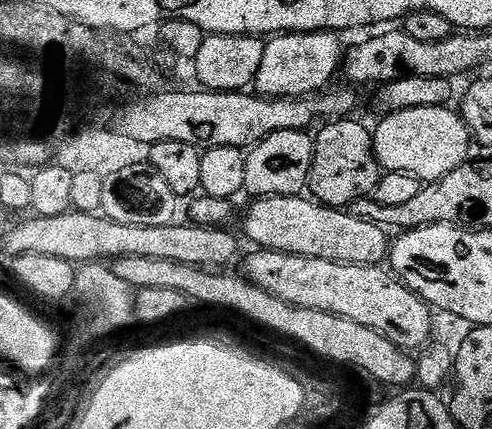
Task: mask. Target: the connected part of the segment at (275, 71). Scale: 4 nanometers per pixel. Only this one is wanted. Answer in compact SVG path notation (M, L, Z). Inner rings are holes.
M287 32L272 37L263 50L255 88L271 100L300 100L324 93L343 64L343 40L336 32Z

